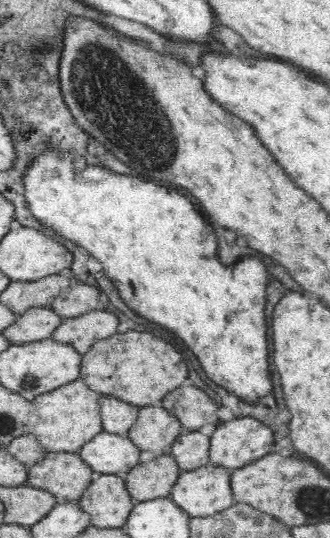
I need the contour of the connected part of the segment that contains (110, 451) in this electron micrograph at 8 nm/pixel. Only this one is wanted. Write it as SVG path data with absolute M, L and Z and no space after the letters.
M107 431L100 432L94 439L84 443L77 453L96 475L124 475L145 457L128 435L116 435Z

